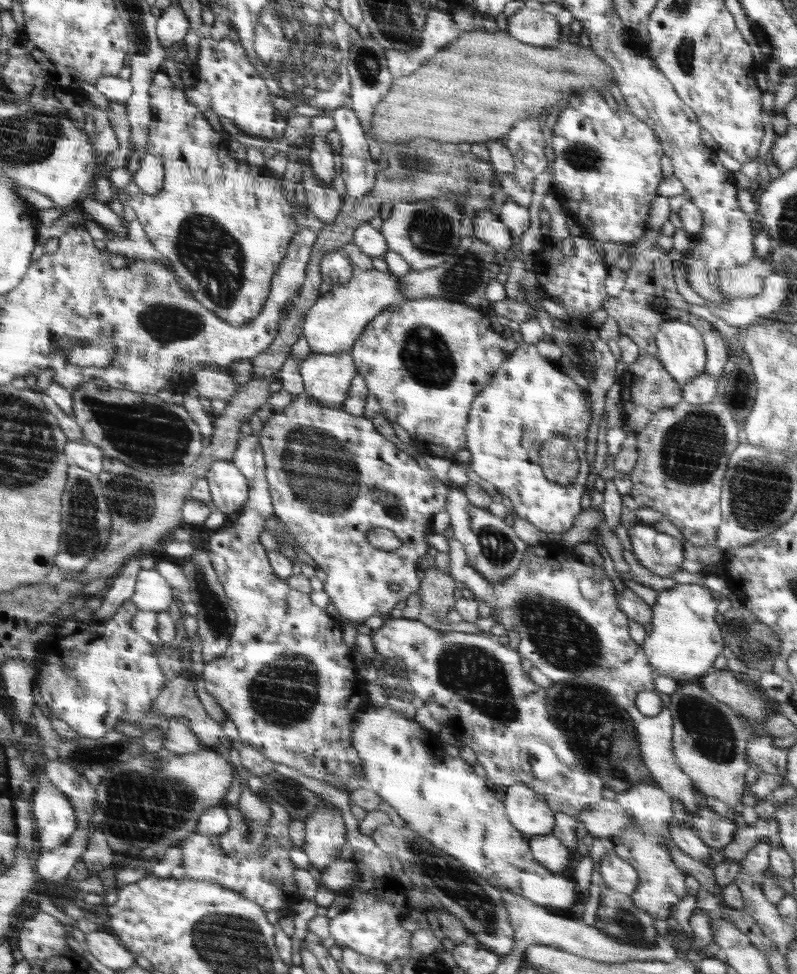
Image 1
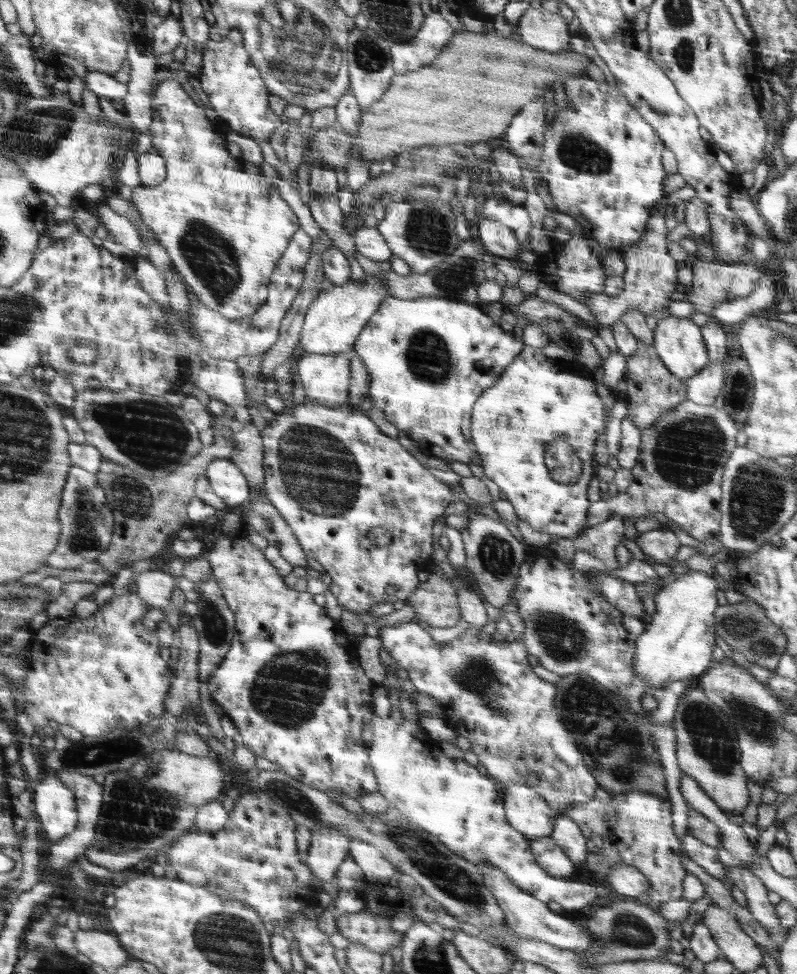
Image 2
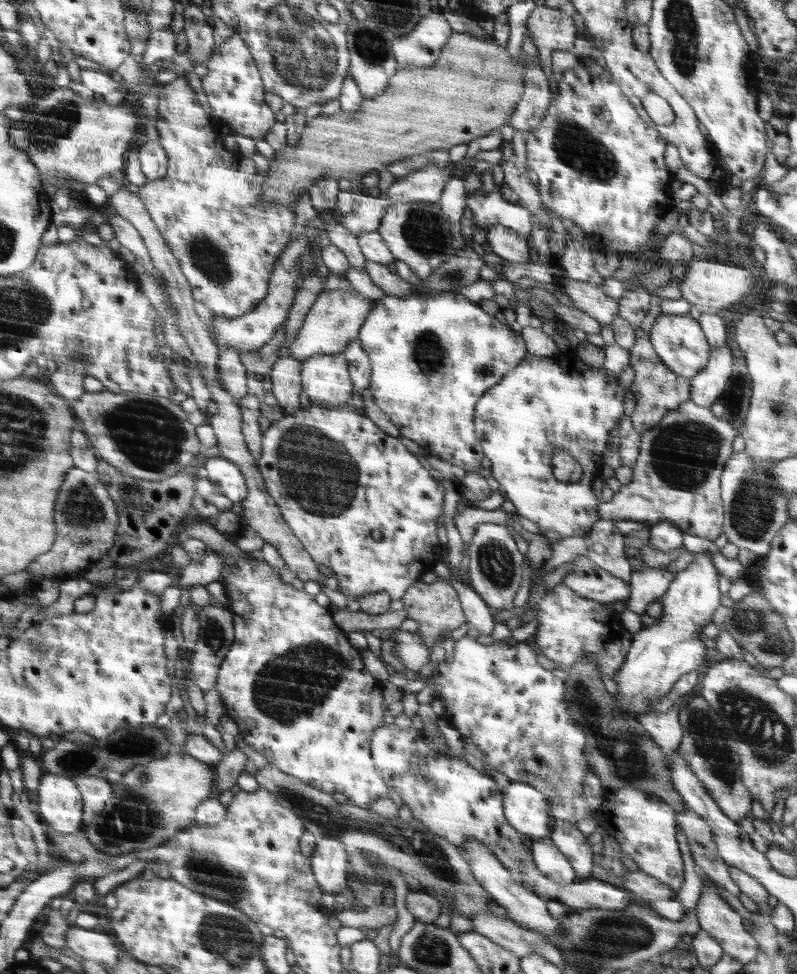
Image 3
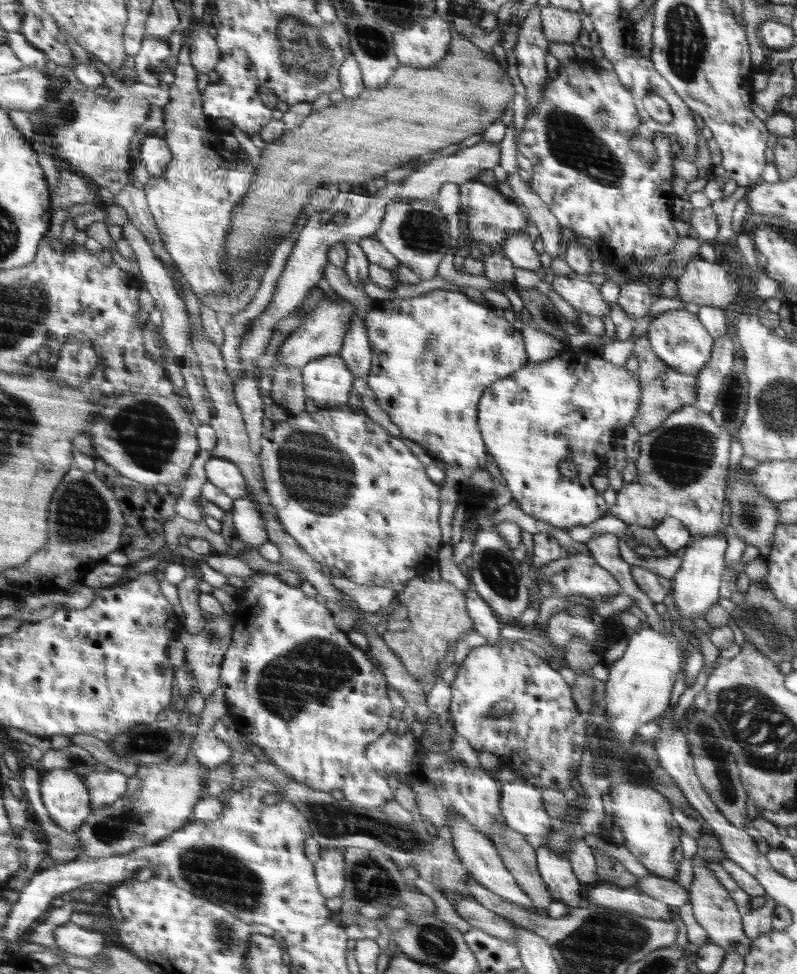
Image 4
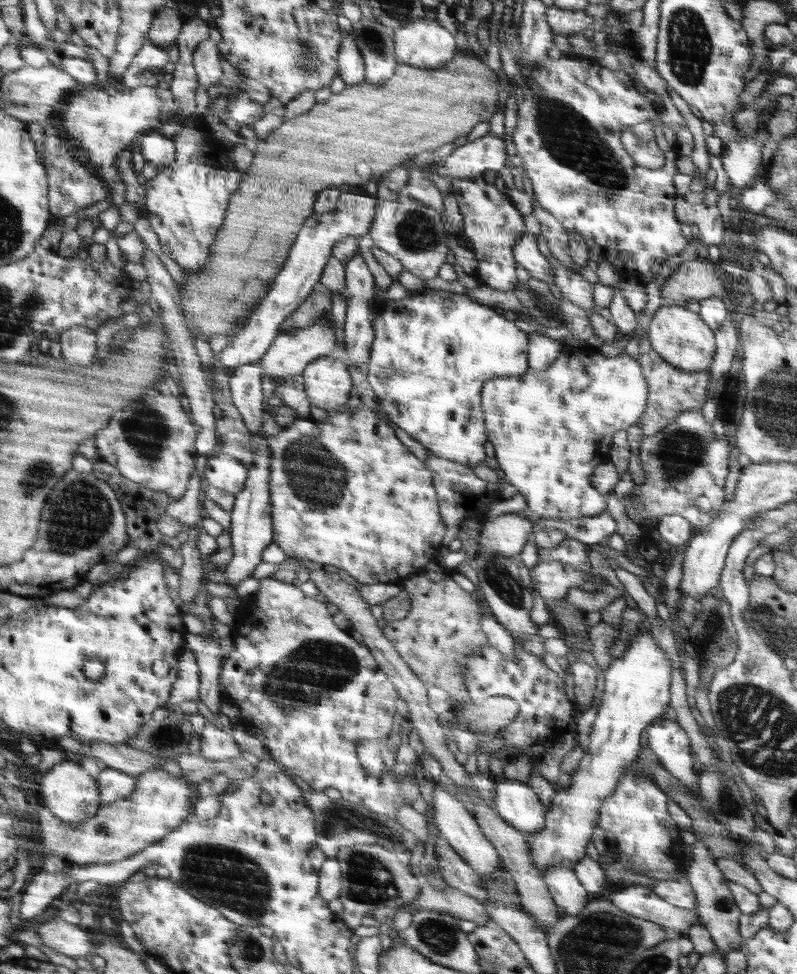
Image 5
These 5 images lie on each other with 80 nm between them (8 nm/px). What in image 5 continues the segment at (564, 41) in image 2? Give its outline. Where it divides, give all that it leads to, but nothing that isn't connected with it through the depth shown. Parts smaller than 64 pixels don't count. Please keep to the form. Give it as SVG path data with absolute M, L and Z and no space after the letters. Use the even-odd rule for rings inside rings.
M554 5L547 7L546 18L554 36L560 34L568 37L570 34L582 32L593 22L585 11L561 9Z

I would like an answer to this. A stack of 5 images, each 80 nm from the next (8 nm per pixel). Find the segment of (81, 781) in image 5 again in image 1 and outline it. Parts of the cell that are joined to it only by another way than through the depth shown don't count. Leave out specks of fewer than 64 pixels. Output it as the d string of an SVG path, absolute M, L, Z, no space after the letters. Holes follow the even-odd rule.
M36 786L30 796L31 811L40 850L59 848L68 842L77 829L74 807L70 798L56 787Z

